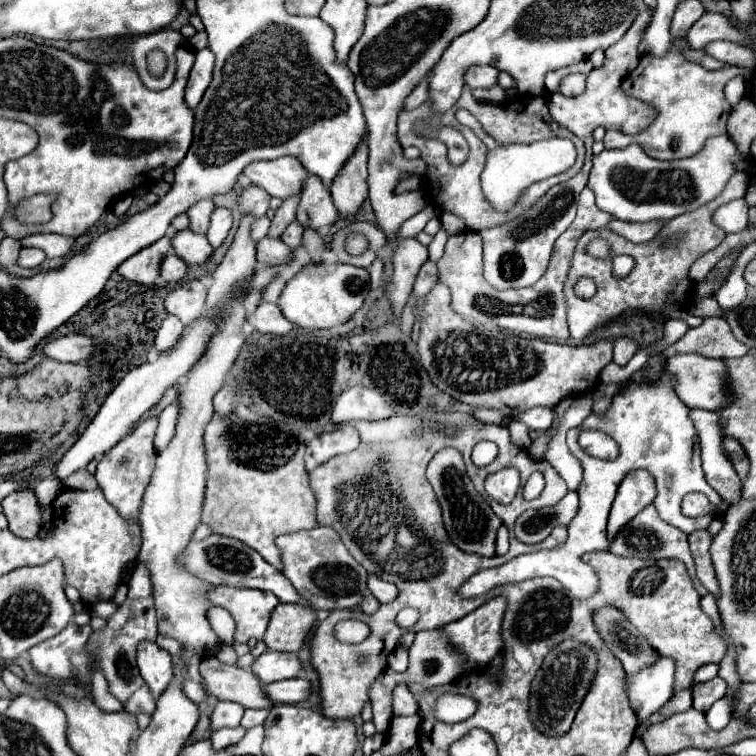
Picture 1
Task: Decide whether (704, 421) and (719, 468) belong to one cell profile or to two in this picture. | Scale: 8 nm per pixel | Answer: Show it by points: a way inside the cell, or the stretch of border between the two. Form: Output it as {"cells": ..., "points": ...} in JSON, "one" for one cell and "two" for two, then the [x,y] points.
{"cells":"one","points":[[711,445]]}

